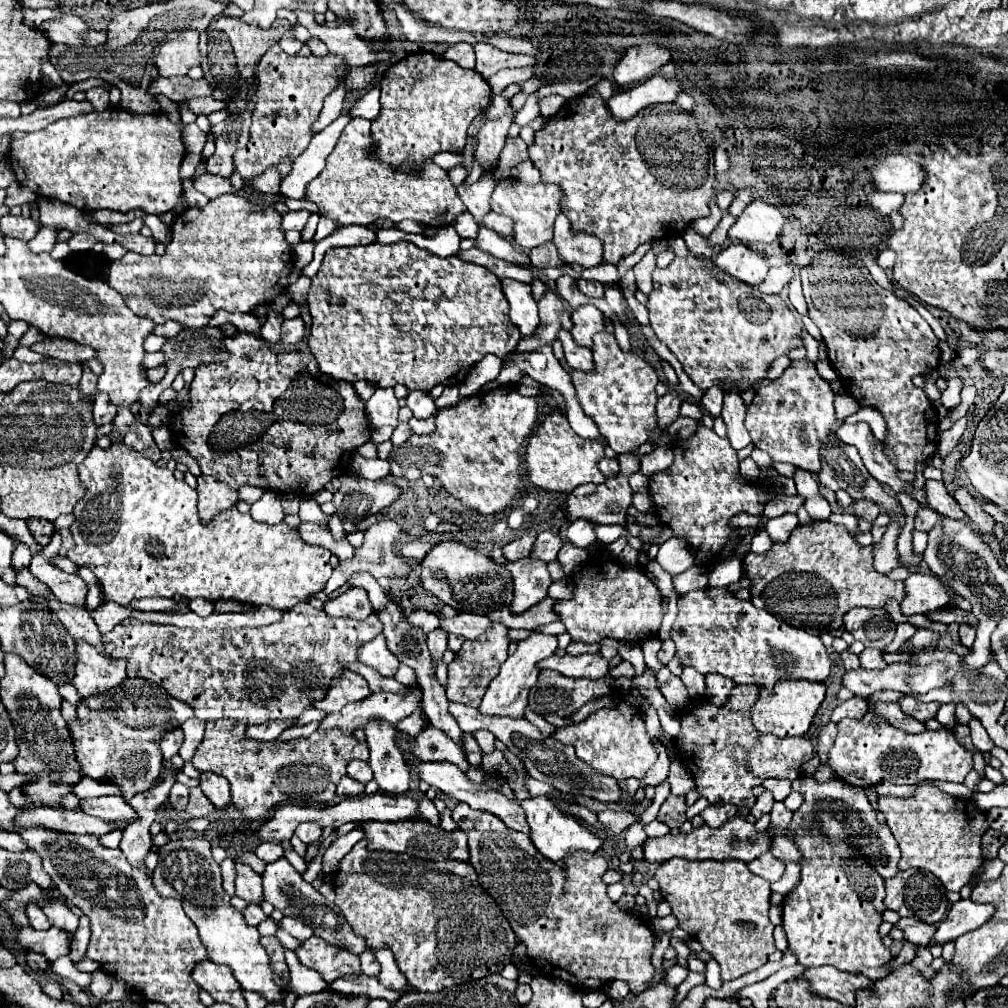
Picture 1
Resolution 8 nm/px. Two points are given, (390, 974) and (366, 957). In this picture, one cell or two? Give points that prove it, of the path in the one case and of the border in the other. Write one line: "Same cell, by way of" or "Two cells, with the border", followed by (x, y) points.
Two cells, with the border (375, 953), (375, 956), (377, 957), (380, 966), (380, 972), (379, 974), (377, 974), (377, 977)

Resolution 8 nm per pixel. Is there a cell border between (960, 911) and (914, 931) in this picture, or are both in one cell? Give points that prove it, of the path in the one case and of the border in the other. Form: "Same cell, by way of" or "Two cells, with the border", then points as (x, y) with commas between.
Two cells, with the border (915, 945), (920, 944), (926, 946), (932, 940), (932, 935), (935, 935), (936, 925)

